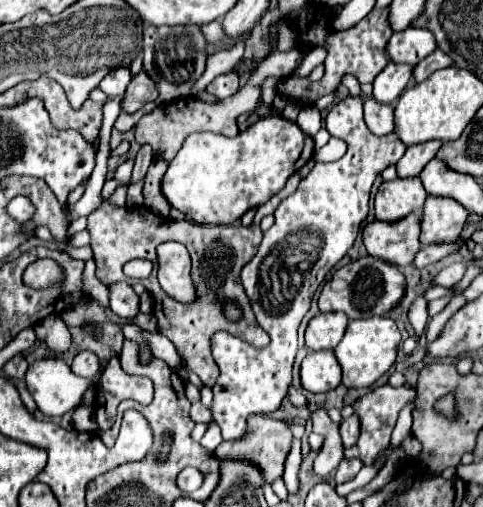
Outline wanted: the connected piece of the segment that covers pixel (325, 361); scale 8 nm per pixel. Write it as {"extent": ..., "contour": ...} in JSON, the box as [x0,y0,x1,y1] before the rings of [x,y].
{"extent":[301,350,341,392],"contour":[[[333,350],[307,354],[301,362],[301,384],[307,392],[329,392],[341,384],[341,370]]]}

